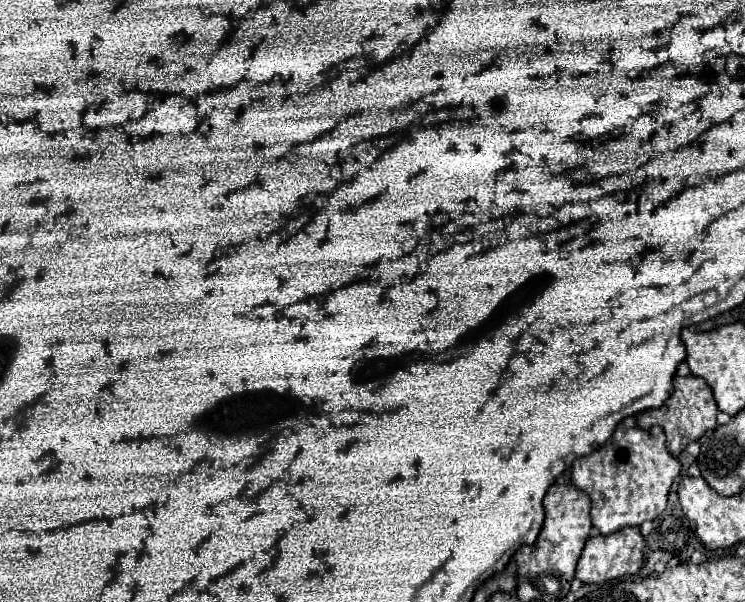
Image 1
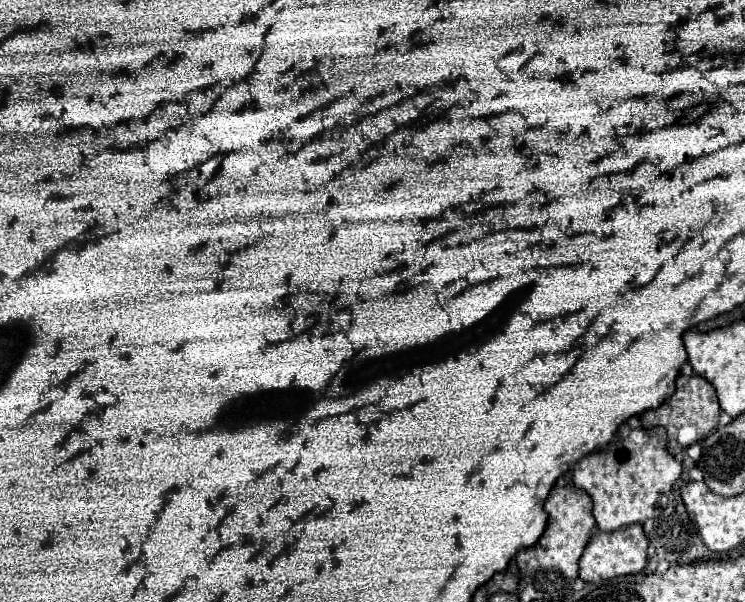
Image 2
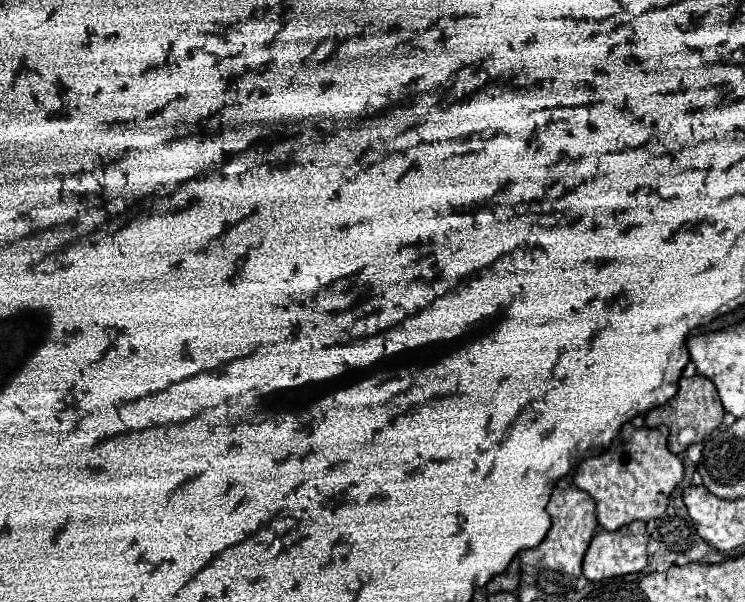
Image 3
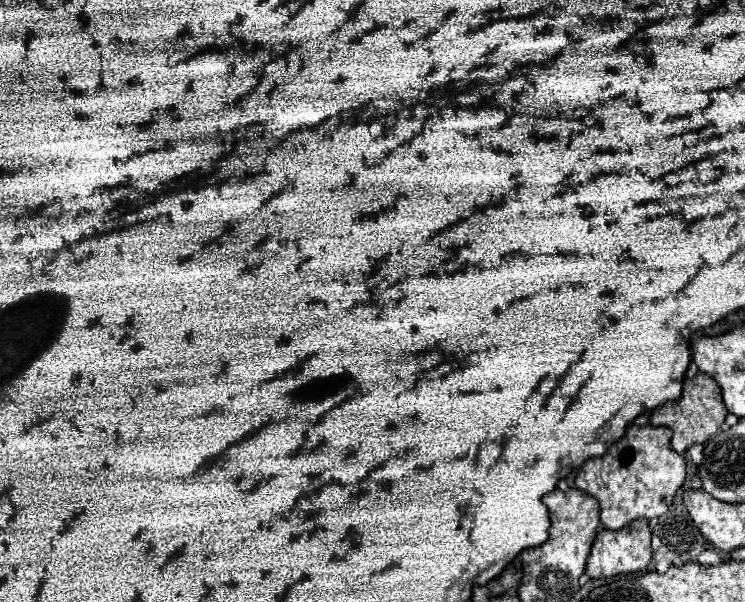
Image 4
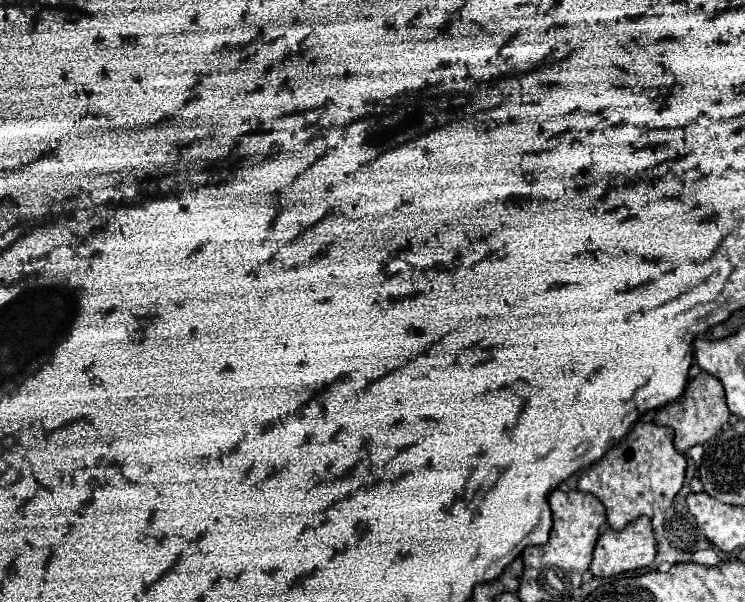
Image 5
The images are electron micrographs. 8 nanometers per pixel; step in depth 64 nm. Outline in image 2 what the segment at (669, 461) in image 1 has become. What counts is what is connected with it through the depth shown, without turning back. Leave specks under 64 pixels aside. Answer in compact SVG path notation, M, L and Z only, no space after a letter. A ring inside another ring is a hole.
M624 424L624 426L620 426L614 440L604 450L592 452L592 454L588 454L576 462L574 484L590 494L590 498L594 502L596 526L602 532L614 532L622 526L636 524L636 522L642 524L648 518L660 516L660 512L668 504L668 494L670 494L674 482L680 478L680 474L682 474L682 464L672 454L668 454L666 430L662 426L646 430L646 428L626 428L626 424Z

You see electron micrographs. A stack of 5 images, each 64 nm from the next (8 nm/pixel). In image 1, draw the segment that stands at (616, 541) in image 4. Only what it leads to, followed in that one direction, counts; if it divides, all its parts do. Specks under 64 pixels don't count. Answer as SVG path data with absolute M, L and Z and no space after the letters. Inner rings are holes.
M622 528L616 534L608 536L590 536L578 560L576 578L584 584L596 584L618 576L636 574L642 566L642 550L644 550L644 538L640 536L638 528Z

